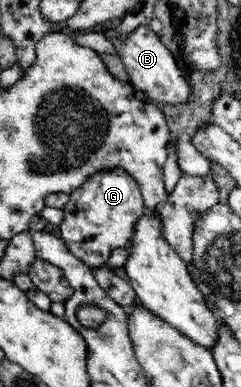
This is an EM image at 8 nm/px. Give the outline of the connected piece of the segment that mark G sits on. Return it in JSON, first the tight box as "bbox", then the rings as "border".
{"bbox":[54,173,146,269],"border":[[[95,173],[69,194],[69,201],[63,208],[65,218],[54,231],[64,240],[68,251],[89,269],[99,269],[105,266],[112,250],[129,245],[139,218],[146,214],[145,207],[142,192],[129,174]]]}

